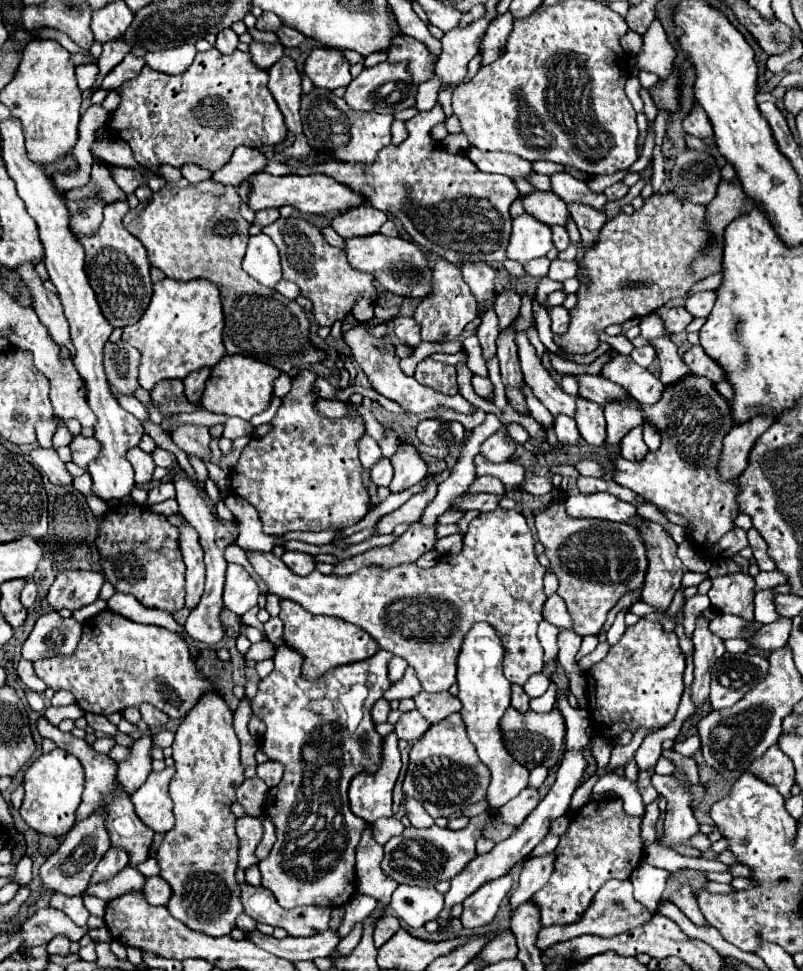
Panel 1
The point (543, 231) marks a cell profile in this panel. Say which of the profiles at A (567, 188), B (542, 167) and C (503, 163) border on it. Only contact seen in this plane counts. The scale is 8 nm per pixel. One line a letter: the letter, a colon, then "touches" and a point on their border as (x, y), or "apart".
A: apart
B: apart
C: apart

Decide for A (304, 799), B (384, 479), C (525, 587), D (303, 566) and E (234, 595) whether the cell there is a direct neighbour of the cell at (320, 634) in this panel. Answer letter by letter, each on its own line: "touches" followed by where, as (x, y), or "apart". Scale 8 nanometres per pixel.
A: touches (329, 669)
B: apart
C: touches (333, 616)
D: apart
E: apart

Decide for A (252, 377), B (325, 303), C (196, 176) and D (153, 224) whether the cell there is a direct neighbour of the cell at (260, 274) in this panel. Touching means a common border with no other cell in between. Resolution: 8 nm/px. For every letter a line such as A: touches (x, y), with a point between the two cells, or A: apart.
A: apart
B: touches (278, 251)
C: apart
D: touches (247, 272)

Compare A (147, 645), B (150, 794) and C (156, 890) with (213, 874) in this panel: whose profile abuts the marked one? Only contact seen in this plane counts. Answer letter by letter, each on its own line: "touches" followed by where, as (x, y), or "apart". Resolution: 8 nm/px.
A: touches (197, 702)
B: touches (171, 800)
C: touches (169, 888)

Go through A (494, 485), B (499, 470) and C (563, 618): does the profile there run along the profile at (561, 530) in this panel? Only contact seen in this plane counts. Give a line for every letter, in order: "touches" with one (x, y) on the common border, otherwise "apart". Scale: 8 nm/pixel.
A: apart
B: apart
C: touches (566, 609)

